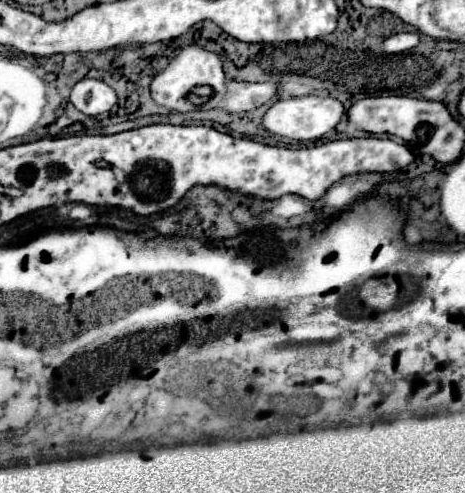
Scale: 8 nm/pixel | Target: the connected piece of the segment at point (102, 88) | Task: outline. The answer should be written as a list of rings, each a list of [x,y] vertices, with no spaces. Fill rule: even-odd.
[[[80,80],[70,94],[70,102],[86,116],[98,116],[110,112],[116,104],[116,92],[102,80]]]

